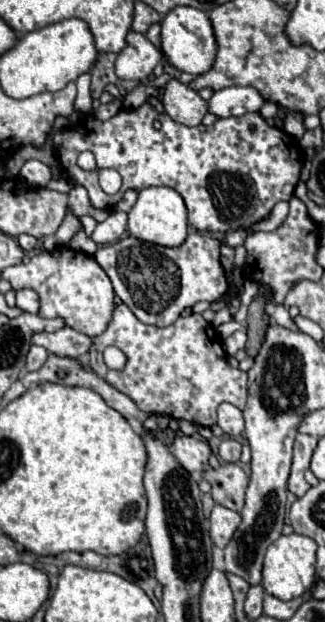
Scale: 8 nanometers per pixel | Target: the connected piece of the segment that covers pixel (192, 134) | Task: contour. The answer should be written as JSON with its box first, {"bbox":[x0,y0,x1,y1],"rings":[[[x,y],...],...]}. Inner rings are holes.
{"bbox":[52,100,304,232],"rings":[[[148,100],[138,110],[122,108],[106,122],[90,114],[90,124],[86,118],[68,130],[58,130],[52,142],[62,170],[68,172],[68,180],[88,190],[92,206],[110,210],[124,196],[126,188],[168,186],[186,202],[188,224],[208,232],[248,228],[268,216],[276,202],[290,200],[304,160],[298,140],[284,130],[268,126],[258,112],[242,118],[218,118],[212,126],[200,124],[190,128],[166,114],[158,114]],[[154,118],[160,120],[160,130],[152,126]],[[82,150],[96,154],[98,170],[114,168],[120,172],[124,182],[120,192],[108,196],[104,190],[98,190],[98,170],[84,172],[78,168],[76,158]]]}

